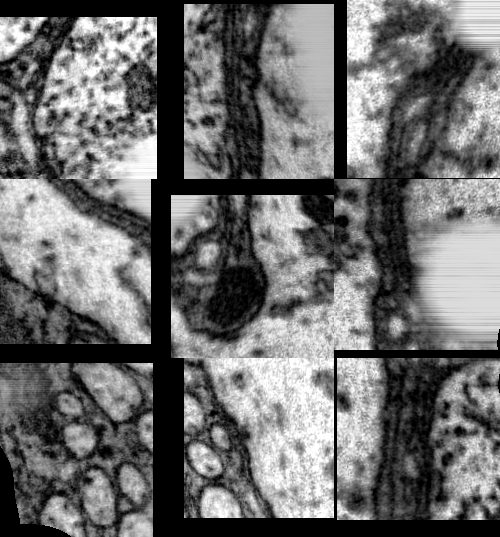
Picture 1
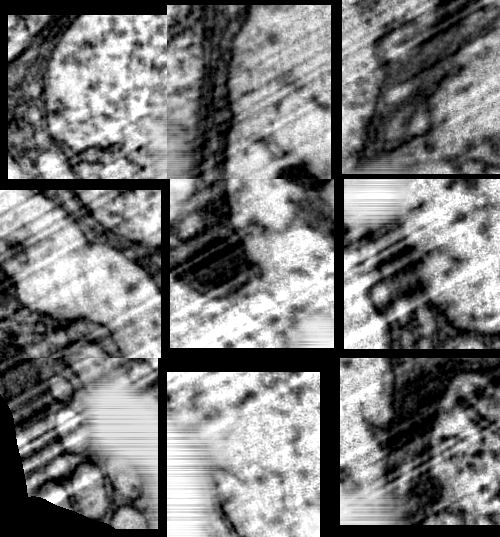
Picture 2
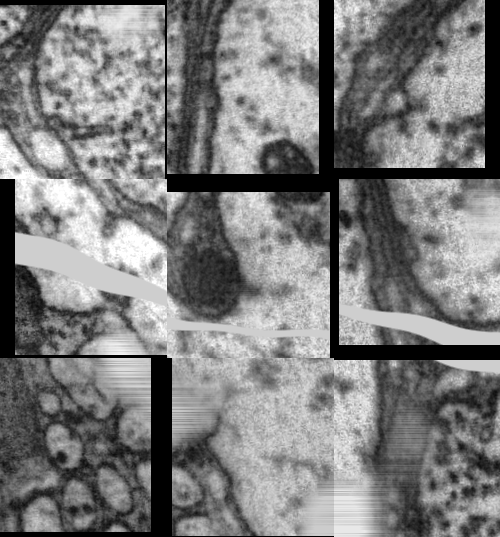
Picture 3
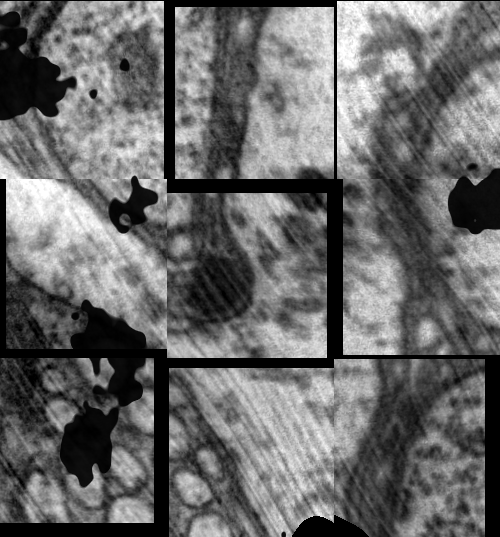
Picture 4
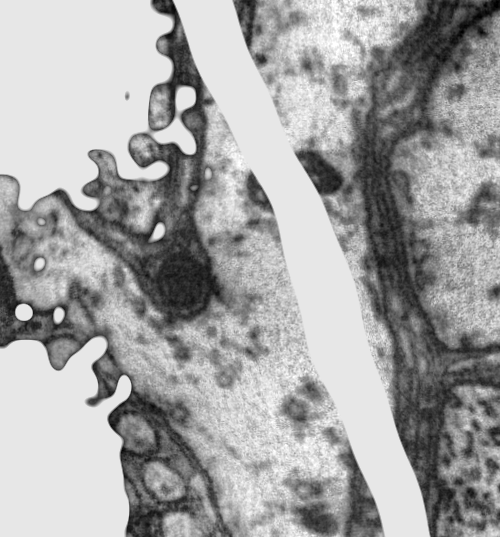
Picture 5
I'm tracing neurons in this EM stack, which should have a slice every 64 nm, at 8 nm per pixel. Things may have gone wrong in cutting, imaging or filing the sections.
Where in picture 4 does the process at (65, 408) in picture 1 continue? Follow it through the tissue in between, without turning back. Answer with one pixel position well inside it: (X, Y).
(53, 381)

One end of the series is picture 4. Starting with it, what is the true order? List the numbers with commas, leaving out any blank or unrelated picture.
4, 1, 2, 3, 5

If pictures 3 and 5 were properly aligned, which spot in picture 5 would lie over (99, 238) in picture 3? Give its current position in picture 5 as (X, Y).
(66, 260)

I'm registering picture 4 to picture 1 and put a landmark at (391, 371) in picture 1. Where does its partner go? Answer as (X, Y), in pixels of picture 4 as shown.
(384, 389)

